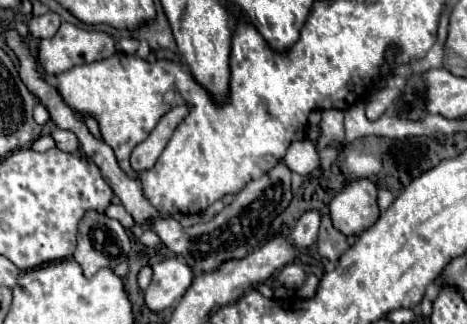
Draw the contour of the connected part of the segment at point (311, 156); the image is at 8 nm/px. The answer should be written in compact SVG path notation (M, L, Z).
M305 139L305 141L297 141L297 143L291 143L285 157L283 157L283 163L299 173L299 175L307 175L311 173L317 165L319 165L319 157L317 157L317 151L315 151L315 145Z

